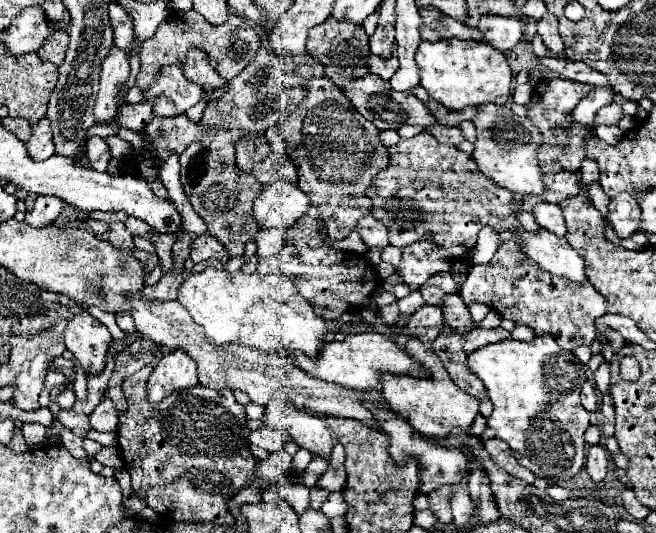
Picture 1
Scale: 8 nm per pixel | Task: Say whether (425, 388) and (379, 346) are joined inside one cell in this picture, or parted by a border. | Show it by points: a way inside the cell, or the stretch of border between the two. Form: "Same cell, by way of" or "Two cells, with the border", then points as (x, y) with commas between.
Two cells, with the border (383, 392), (381, 376), (385, 374), (415, 378), (429, 377), (427, 368), (417, 359), (409, 356), (403, 348)

